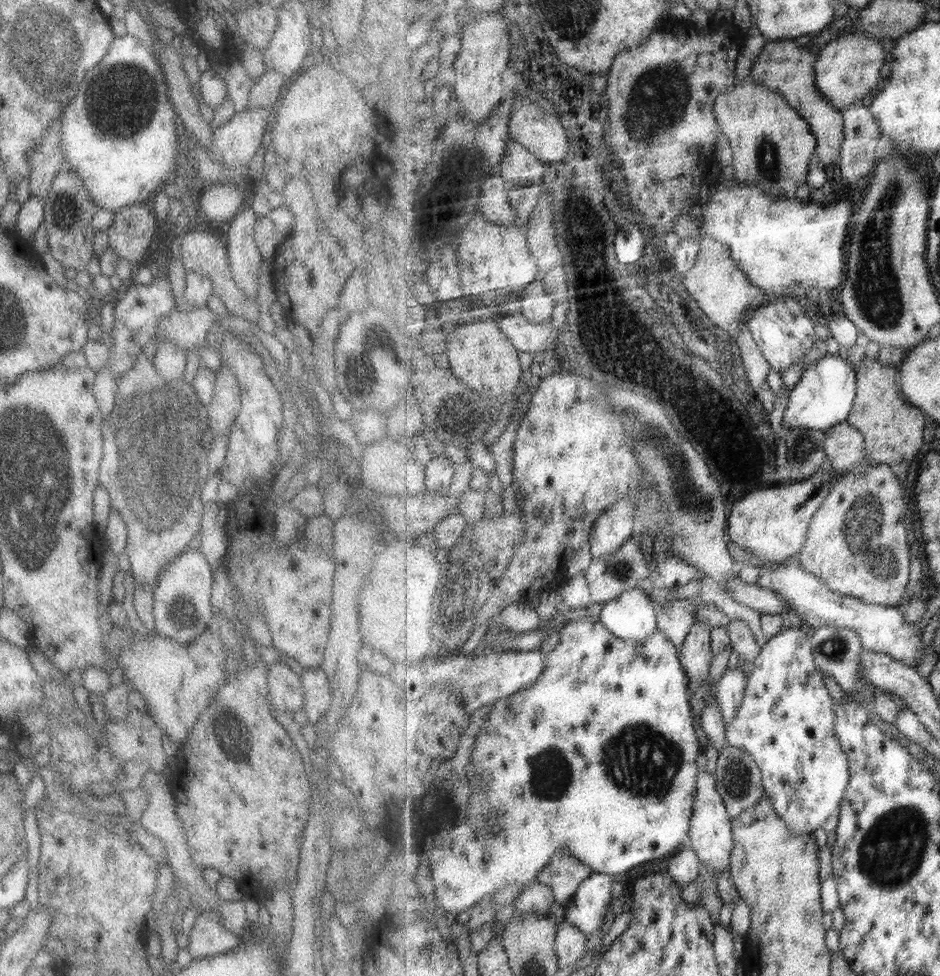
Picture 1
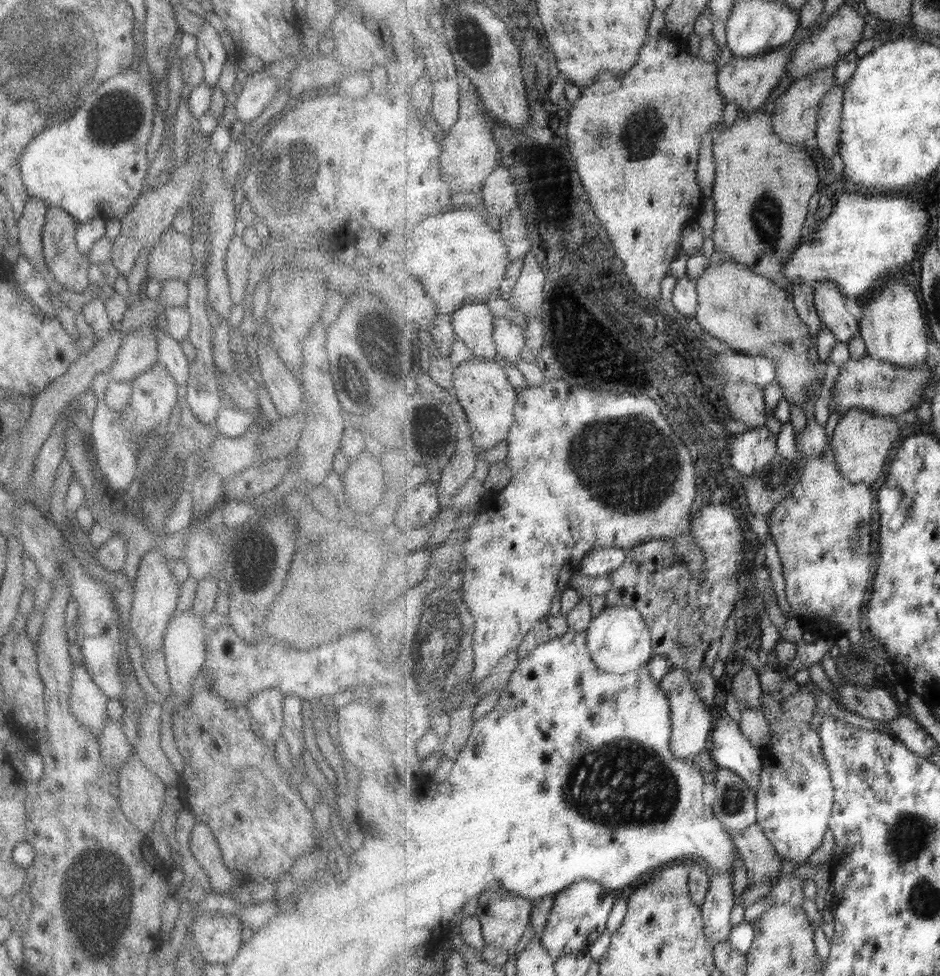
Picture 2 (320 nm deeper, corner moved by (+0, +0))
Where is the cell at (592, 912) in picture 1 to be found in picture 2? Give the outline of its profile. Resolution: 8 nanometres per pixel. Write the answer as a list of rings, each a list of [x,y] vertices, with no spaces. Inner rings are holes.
[[[579,881],[554,895],[548,923],[542,933],[542,942],[553,958],[561,958],[574,952],[586,951],[605,932],[609,914],[615,906],[615,890],[593,881]]]

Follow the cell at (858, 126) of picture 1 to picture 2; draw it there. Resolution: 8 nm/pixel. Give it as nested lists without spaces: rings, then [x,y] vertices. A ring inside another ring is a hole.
[[[835,85],[826,94],[818,112],[819,126],[815,136],[817,147],[829,158],[838,155],[840,147],[844,89],[845,87]]]

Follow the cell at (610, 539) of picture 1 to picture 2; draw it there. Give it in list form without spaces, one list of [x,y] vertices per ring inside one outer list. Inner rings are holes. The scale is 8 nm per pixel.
[[[598,546],[583,559],[580,572],[592,579],[603,574],[611,576],[625,562],[628,551],[619,546]]]

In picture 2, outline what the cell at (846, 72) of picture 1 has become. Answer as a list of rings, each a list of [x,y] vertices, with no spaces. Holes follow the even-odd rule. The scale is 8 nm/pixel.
[[[827,67],[819,72],[808,74],[803,78],[794,81],[790,87],[780,95],[774,102],[774,108],[770,113],[775,126],[775,134],[785,139],[790,144],[801,146],[805,144],[807,138],[816,136],[819,126],[818,112],[826,94],[834,88],[835,72],[834,67]]]

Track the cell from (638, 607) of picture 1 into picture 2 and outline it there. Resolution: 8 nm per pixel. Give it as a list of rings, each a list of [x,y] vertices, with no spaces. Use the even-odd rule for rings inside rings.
[[[629,606],[606,607],[593,618],[587,643],[594,663],[604,672],[627,674],[647,666],[654,657],[651,628],[639,610]]]

